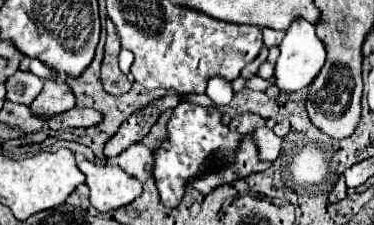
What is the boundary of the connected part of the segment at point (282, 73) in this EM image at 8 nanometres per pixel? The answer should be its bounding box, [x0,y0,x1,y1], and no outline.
[274,19,326,93]

